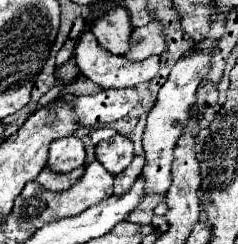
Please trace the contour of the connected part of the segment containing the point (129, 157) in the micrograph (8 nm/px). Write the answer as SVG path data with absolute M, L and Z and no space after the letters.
M115 135L109 141L101 141L95 147L95 155L97 161L113 175L119 175L131 161L133 161L133 141L123 137L123 135Z

